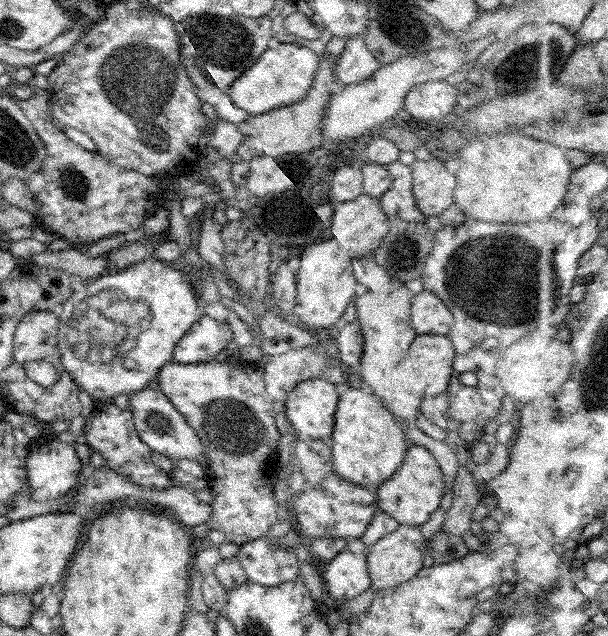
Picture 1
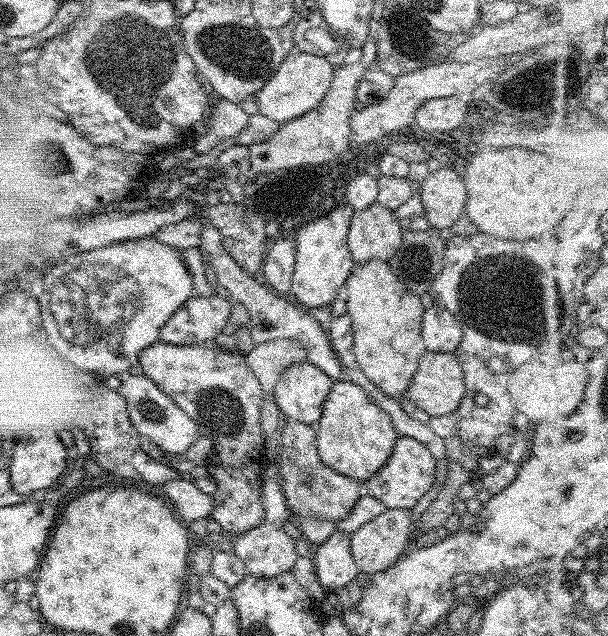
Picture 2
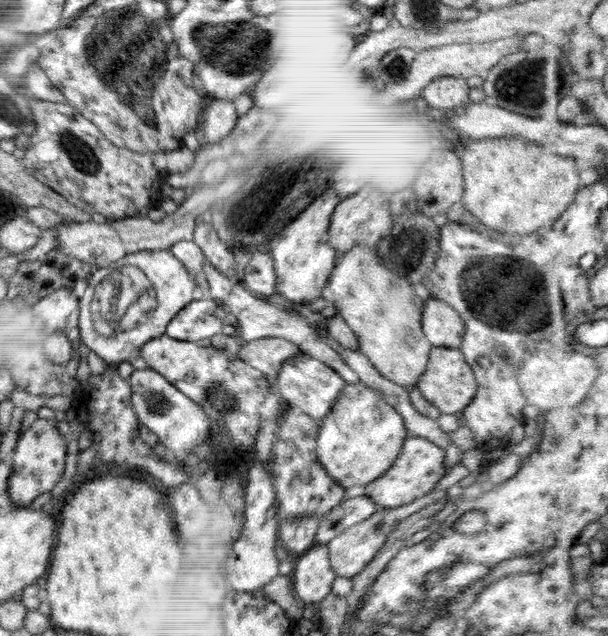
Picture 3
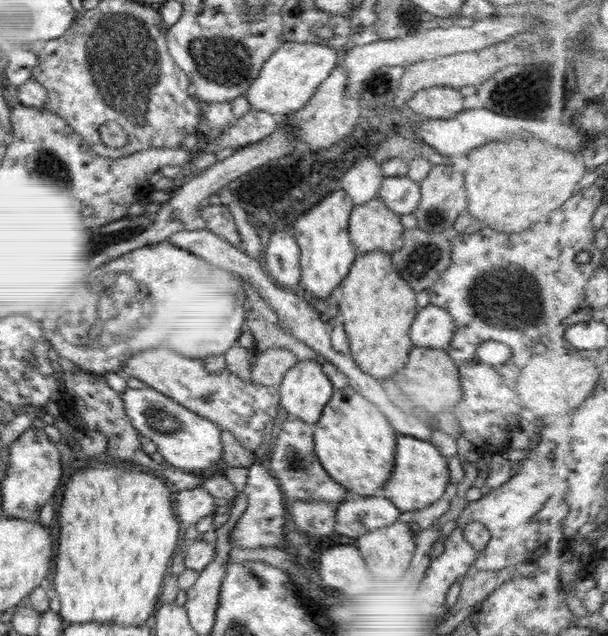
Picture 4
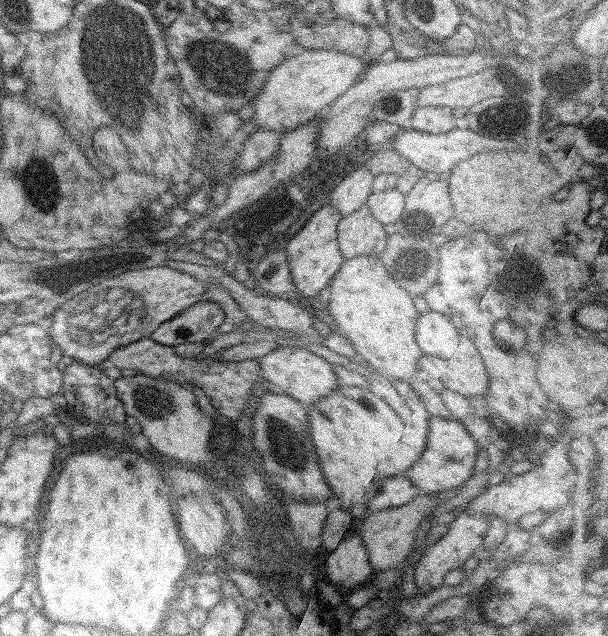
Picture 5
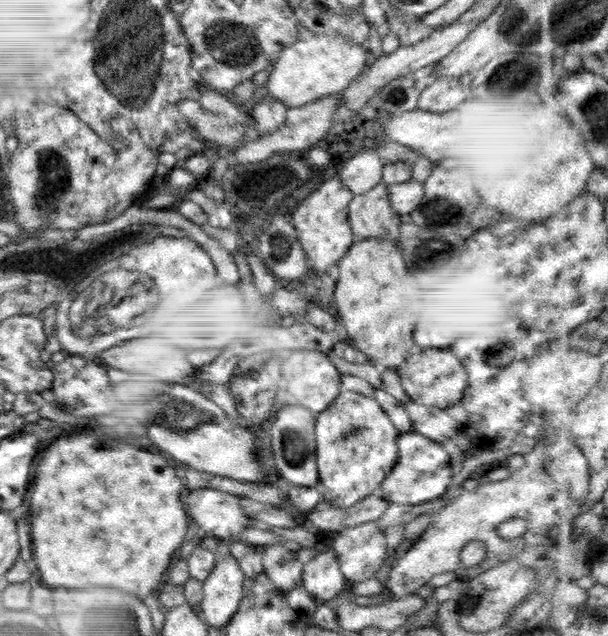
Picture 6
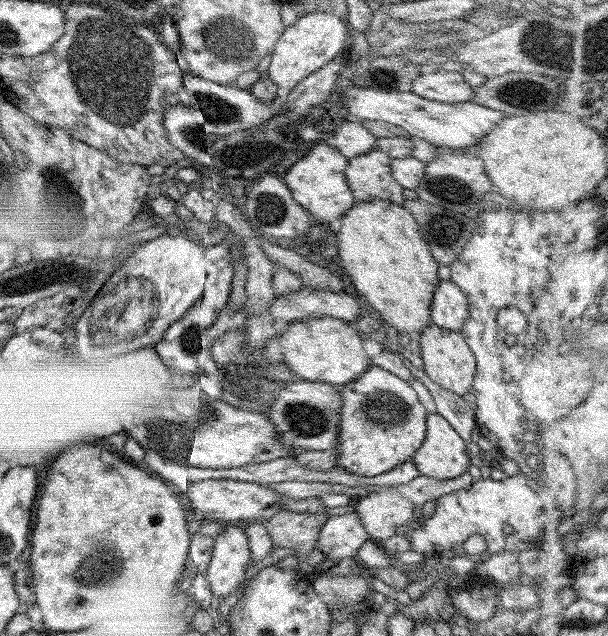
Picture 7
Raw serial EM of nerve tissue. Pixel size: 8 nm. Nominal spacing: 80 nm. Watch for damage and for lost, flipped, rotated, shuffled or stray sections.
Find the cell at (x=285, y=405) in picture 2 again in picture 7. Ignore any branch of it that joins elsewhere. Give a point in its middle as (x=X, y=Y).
(x=326, y=350)

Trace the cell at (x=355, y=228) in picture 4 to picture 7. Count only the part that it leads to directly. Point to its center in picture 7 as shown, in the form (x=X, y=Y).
(x=369, y=174)

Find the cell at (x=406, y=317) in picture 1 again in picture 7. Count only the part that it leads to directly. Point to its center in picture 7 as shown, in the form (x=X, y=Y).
(x=391, y=261)

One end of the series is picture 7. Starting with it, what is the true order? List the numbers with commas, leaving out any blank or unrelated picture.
7, 6, 5, 4, 3, 2, 1

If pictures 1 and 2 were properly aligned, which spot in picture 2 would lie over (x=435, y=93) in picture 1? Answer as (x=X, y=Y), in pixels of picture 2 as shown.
(x=447, y=111)

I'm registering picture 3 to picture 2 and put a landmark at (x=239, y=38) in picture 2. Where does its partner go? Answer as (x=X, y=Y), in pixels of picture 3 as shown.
(x=230, y=34)

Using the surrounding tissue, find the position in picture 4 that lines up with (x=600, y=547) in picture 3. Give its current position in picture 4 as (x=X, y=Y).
(x=589, y=556)

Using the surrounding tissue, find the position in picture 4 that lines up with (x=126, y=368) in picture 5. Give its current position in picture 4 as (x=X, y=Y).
(x=136, y=380)

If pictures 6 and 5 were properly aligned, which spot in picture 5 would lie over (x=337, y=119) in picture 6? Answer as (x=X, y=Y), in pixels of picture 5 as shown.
(x=332, y=130)

